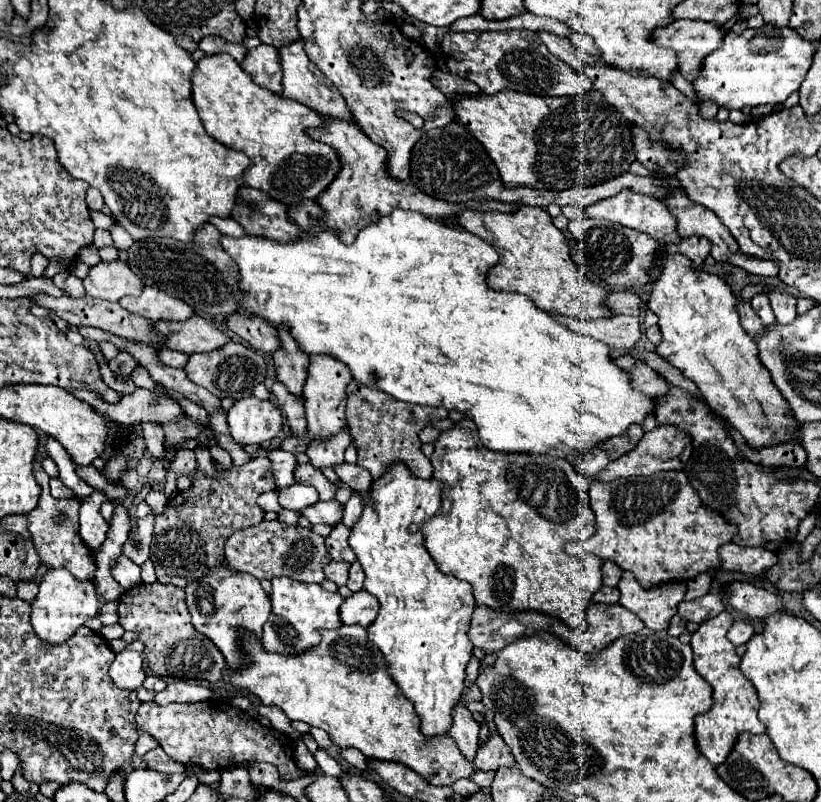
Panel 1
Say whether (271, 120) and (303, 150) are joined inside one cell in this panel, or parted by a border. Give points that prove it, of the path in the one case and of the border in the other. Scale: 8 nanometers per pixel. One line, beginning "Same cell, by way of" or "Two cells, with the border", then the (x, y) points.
Same cell, by way of (299, 142)

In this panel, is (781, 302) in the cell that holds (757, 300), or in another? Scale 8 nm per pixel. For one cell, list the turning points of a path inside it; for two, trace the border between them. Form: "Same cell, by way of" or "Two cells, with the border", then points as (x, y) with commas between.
Two cells, with the border (767, 292), (770, 300), (770, 307), (772, 307), (772, 311), (774, 312), (776, 322)

